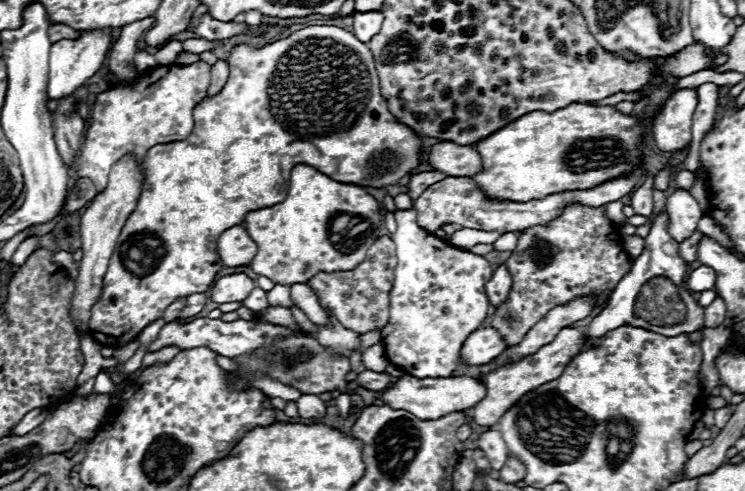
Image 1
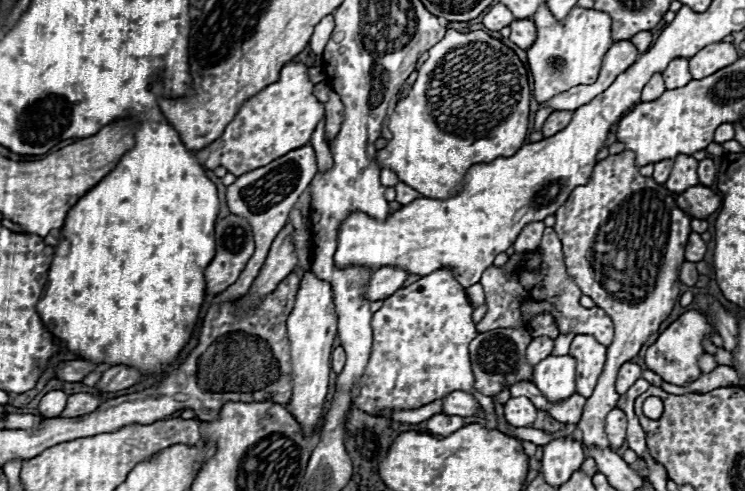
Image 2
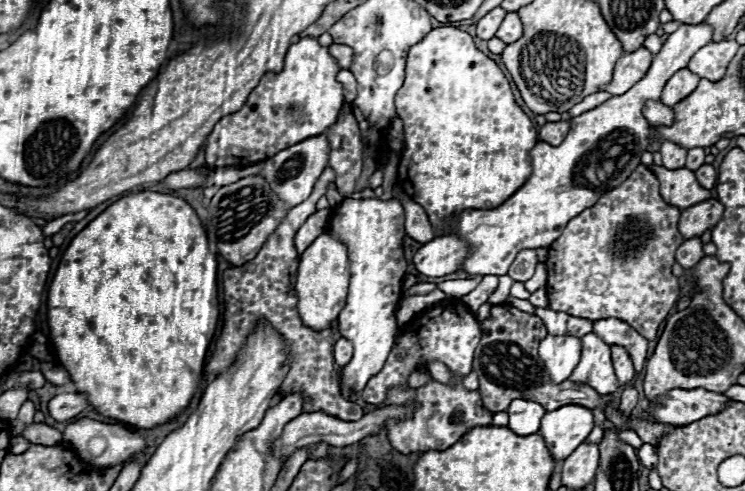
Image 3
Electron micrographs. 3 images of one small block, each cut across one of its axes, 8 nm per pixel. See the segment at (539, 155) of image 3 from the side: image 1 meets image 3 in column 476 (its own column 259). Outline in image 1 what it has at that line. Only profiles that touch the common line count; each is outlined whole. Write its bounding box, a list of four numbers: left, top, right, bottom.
[242,164,386,284]

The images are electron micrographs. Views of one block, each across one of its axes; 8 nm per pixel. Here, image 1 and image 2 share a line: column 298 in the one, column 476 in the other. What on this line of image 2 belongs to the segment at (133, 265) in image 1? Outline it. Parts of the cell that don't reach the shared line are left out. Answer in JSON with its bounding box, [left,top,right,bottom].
[376,30,528,196]

